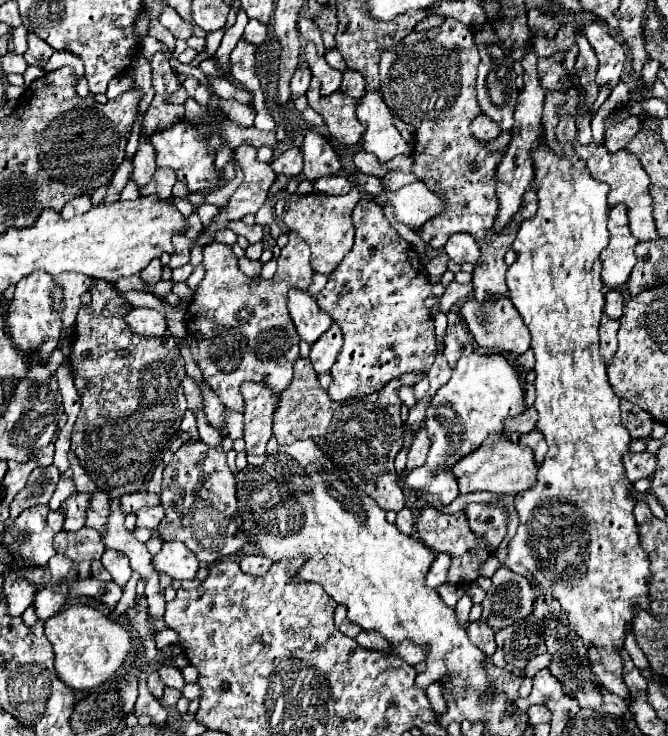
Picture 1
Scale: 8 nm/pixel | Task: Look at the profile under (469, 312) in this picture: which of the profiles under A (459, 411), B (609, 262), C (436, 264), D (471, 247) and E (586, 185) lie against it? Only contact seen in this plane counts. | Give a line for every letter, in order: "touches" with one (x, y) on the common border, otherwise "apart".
A: touches (495, 351)
B: apart
C: apart
D: apart
E: touches (522, 319)

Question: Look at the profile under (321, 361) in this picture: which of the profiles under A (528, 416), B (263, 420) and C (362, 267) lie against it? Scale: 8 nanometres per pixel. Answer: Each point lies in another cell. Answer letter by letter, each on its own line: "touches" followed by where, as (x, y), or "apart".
A: apart
B: apart
C: touches (340, 346)

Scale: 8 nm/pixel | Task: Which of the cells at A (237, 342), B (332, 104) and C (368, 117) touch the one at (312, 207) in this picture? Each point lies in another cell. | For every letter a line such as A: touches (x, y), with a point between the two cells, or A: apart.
A: touches (307, 246)
B: apart
C: apart

